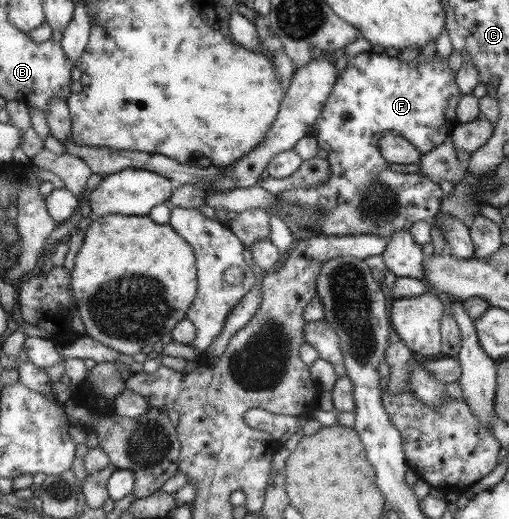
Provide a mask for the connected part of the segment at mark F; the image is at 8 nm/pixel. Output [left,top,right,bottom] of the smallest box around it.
[277,50,462,237]

